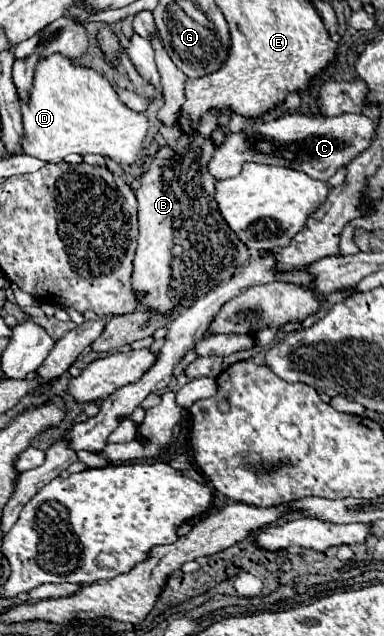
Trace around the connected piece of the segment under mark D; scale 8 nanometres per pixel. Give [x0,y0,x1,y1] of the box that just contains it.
[22,54,148,166]

